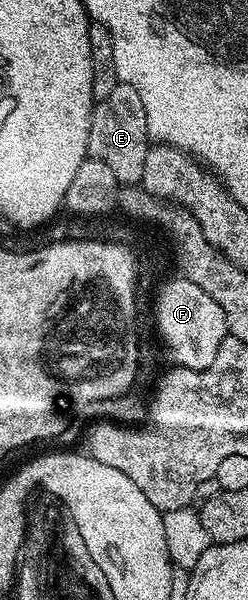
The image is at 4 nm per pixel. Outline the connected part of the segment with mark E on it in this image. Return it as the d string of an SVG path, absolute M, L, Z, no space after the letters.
M117 81L109 98L99 99L92 107L89 155L106 164L116 183L124 188L135 187L142 180L144 161L150 149L146 112L147 109L142 108L138 92L134 92L130 84L121 81Z

